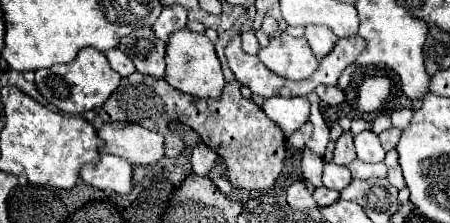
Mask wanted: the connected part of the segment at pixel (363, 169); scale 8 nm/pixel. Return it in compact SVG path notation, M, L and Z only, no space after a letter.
M360 159L352 161L348 165L352 177L356 179L370 179L370 177L386 177L386 165L384 163L364 163Z

